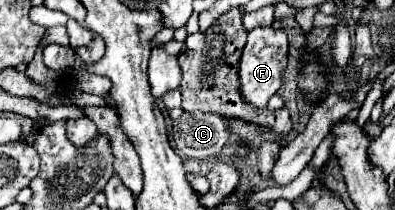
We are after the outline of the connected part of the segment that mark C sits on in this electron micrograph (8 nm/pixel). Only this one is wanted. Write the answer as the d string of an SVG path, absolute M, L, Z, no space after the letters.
M183 112L171 128L173 146L185 158L197 160L215 156L231 134L227 118L211 112Z

